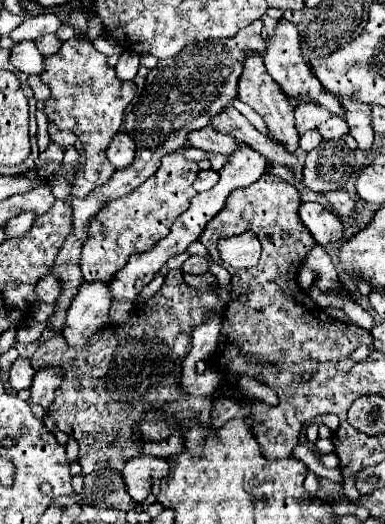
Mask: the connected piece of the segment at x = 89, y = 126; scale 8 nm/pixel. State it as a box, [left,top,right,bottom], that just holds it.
[42,38,136,198]

